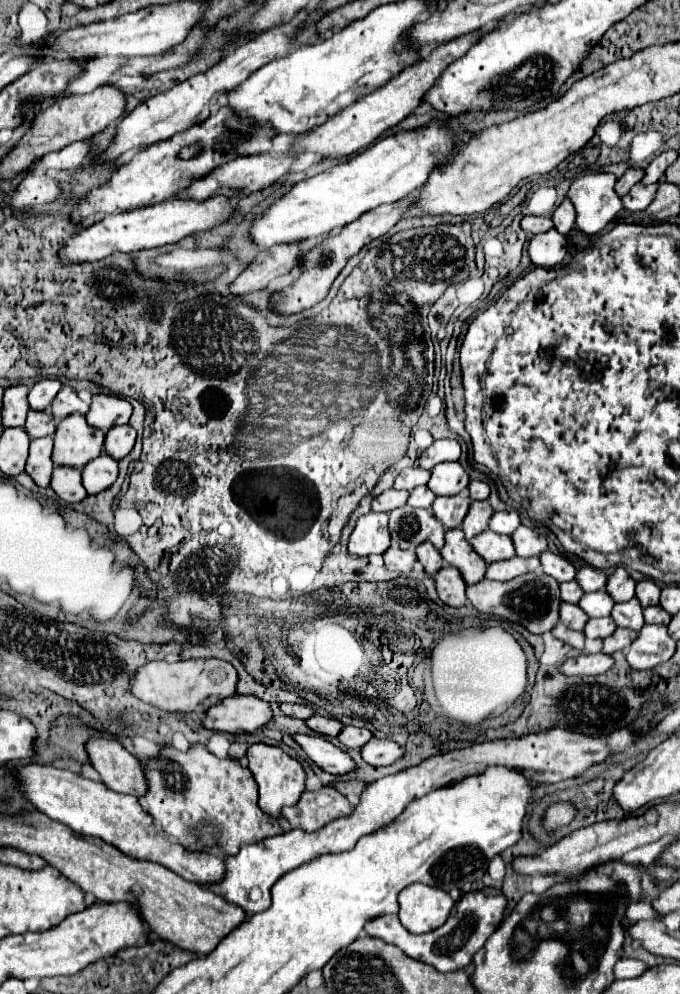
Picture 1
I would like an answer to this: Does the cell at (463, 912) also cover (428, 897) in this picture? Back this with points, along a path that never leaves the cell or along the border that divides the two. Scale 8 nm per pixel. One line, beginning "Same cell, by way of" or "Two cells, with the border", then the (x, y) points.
Two cells, with the border (398, 914), (400, 923), (410, 933), (426, 934), (442, 927), (446, 923), (455, 902)

